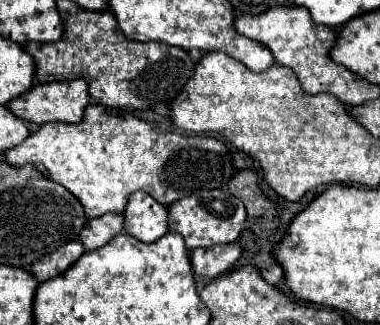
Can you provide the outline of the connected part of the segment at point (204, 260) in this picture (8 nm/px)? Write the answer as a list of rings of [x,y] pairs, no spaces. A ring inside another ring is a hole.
[[[238,244],[196,248],[190,252],[190,262],[192,262],[194,274],[206,276],[206,278],[218,278],[228,270],[232,270],[240,254],[242,254],[242,248]]]

